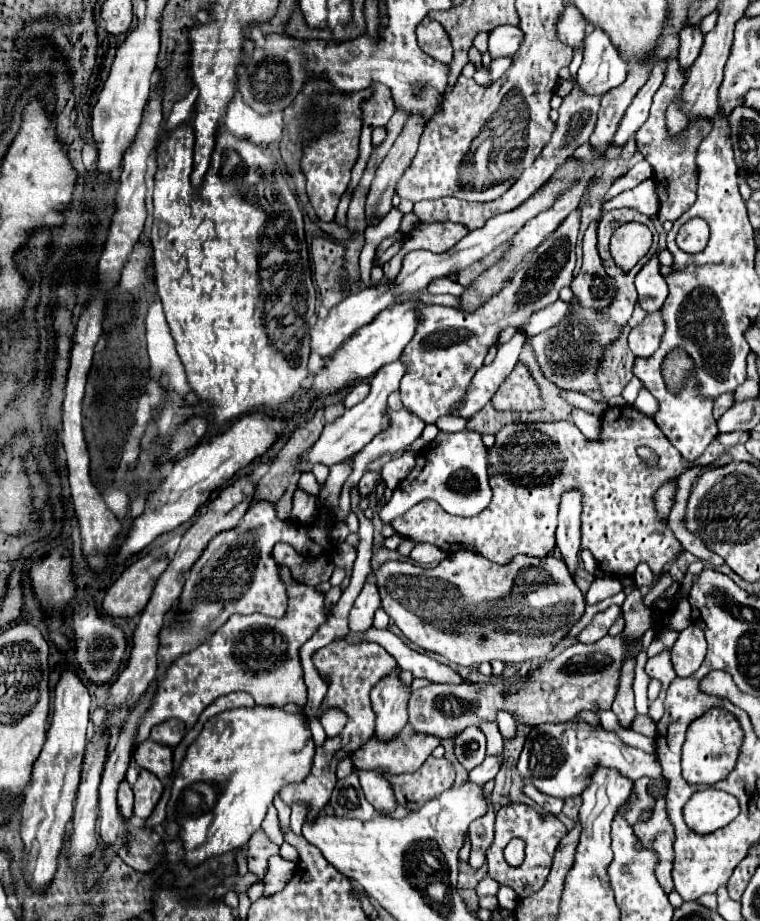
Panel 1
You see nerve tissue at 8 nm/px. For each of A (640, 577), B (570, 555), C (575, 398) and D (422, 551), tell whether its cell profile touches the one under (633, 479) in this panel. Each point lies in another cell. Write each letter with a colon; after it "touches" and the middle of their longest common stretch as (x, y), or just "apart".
A: touches (646, 563)
B: touches (580, 516)
C: touches (604, 410)
D: touches (433, 544)

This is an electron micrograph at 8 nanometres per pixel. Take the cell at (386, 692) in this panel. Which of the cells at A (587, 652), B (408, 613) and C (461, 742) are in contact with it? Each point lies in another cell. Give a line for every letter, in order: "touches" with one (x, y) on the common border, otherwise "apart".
A: touches (407, 707)
B: apart
C: apart

